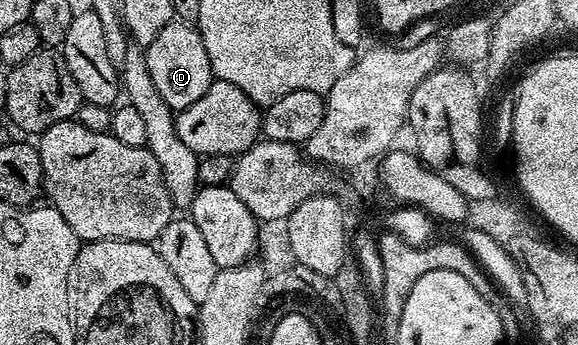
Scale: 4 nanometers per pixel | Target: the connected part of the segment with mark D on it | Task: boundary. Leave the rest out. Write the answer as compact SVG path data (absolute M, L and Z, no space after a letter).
M175 19L162 27L158 39L146 47L146 67L150 67L150 79L154 79L158 95L166 99L173 111L190 107L190 103L198 103L214 80L210 55L206 55L206 43L202 43L200 30L195 25L186 25Z

